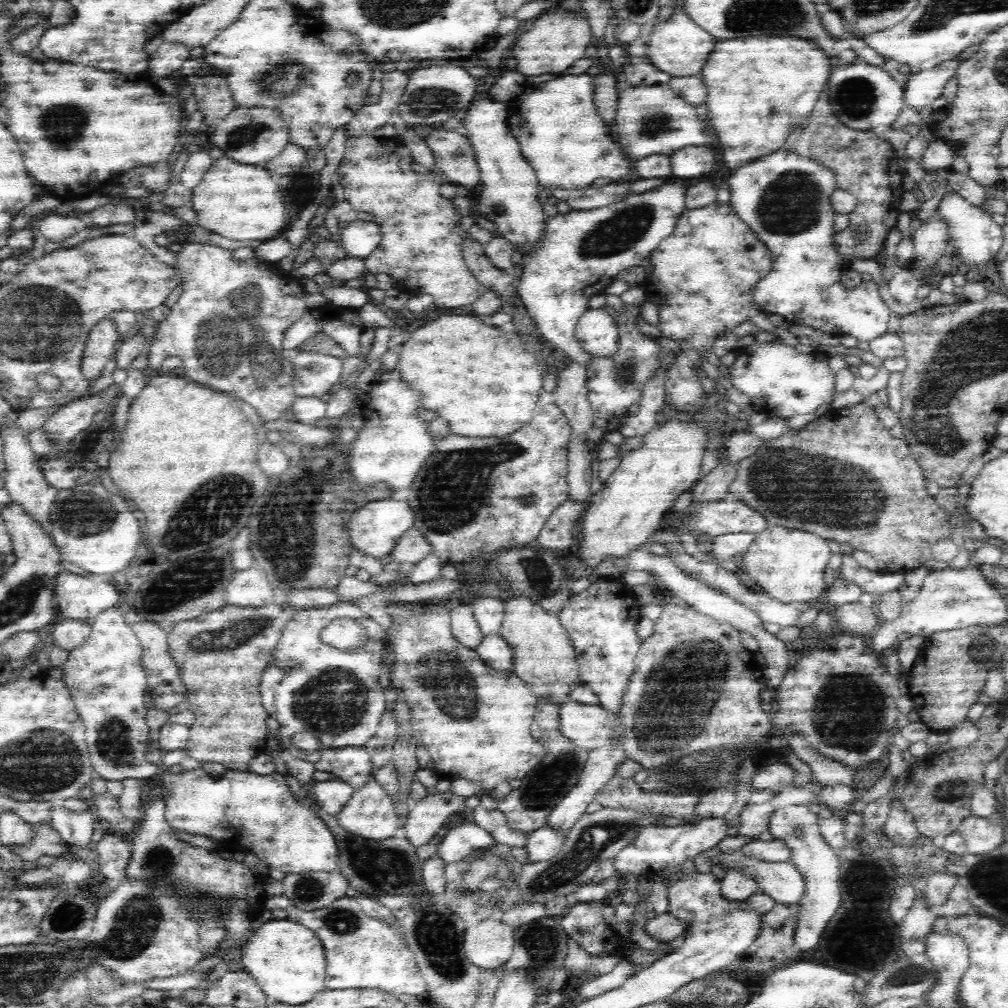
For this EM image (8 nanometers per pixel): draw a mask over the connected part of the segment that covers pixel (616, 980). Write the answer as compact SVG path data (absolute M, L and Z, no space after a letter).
M622 957L612 972L598 975L590 982L586 982L586 984L573 989L572 994L579 1000L594 998L622 986L629 979L630 972L632 972L630 961L626 961L626 958Z

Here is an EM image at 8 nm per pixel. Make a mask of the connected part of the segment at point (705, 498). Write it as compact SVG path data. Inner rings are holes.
M722 445L718 452L716 468L699 479L693 486L694 500L692 503L698 505L729 498L729 488L737 475L737 470L737 462L729 460L727 448Z

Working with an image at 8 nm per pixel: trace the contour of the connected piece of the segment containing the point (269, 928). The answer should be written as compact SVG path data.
M277 919L262 923L258 930L252 930L246 944L242 947L242 962L245 970L266 994L267 1004L274 1000L282 1004L296 1006L304 1004L314 994L326 990L324 972L326 958L320 938L313 930L306 930L302 923Z

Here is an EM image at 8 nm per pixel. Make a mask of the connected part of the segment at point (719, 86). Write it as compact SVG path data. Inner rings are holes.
M754 36L754 38L746 38L746 40L726 40L726 42L717 42L715 46L716 50L708 57L701 75L707 90L707 99L705 103L708 109L708 118L710 118L712 128L714 128L716 134L718 134L720 146L724 148L724 162L726 162L728 170L733 173L741 166L747 165L750 161L765 157L785 146L786 138L788 138L790 134L808 118L809 114L812 112L812 108L814 108L816 102L818 102L820 92L826 88L832 72L832 66L830 66L831 58L828 58L816 44L806 42L806 40L802 40L802 38L794 38L794 36L778 36L778 38L772 38L772 36L770 36L770 38L766 38L766 36L758 38L758 36Z

